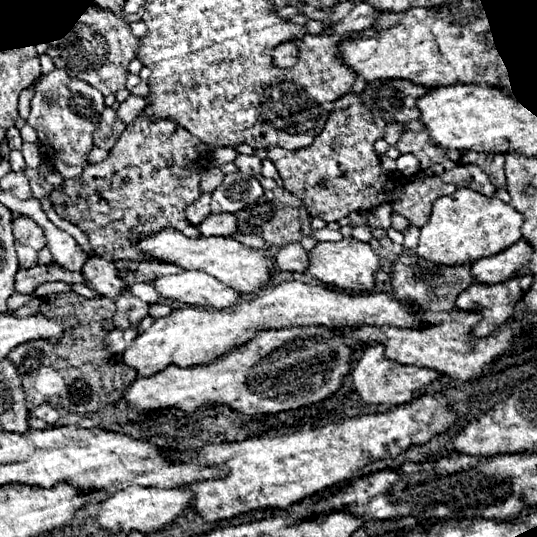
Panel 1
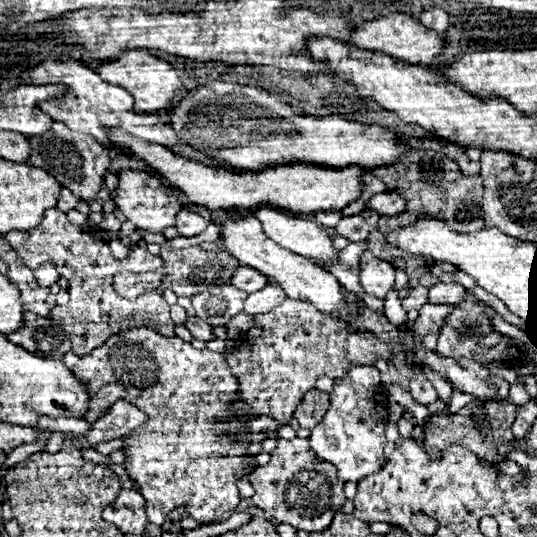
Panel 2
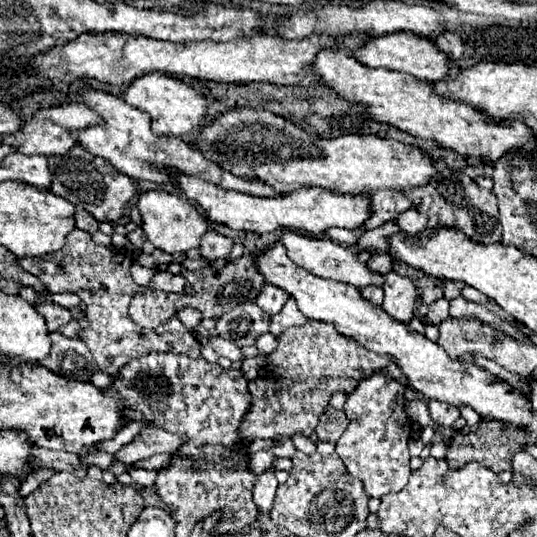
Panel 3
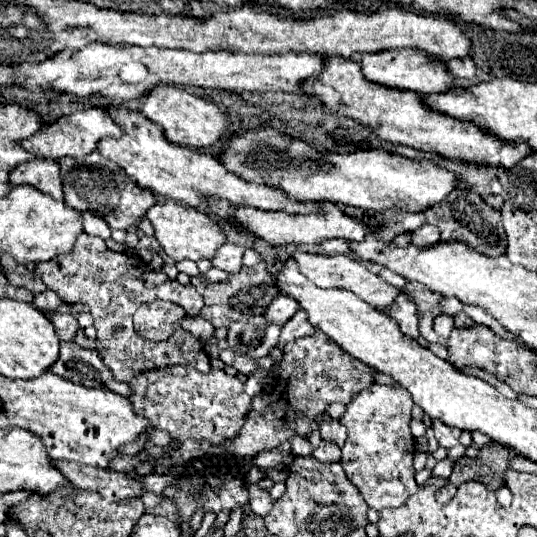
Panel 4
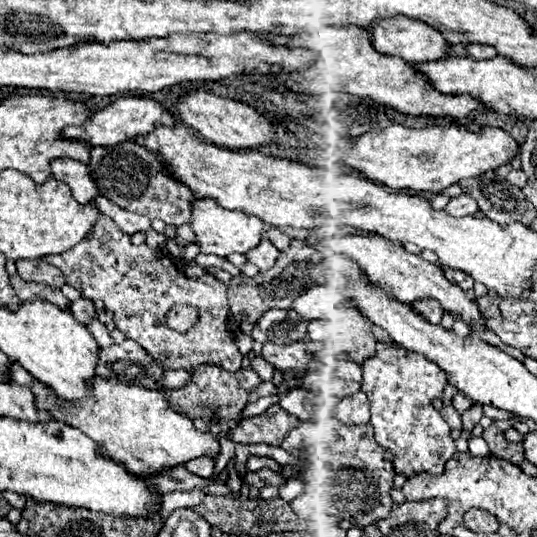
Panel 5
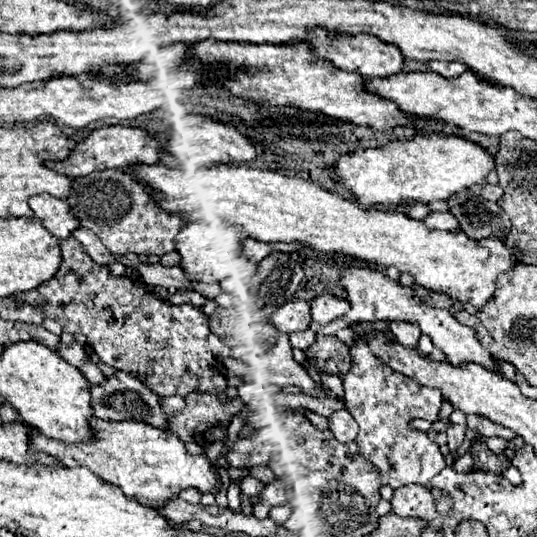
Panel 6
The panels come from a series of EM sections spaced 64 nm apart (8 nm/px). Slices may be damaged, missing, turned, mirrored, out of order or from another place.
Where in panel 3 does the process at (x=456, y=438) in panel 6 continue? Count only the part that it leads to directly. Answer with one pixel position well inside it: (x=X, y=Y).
(x=444, y=415)

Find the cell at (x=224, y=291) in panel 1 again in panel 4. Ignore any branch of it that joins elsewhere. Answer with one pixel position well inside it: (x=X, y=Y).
(x=327, y=272)

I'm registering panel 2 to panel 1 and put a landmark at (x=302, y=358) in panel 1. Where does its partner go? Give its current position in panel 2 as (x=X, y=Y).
(x=209, y=127)

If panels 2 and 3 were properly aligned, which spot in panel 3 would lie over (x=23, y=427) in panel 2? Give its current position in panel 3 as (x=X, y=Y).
(x=45, y=450)

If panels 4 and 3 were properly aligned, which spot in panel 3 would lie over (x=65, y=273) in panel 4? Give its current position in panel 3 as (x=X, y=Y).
(x=58, y=267)

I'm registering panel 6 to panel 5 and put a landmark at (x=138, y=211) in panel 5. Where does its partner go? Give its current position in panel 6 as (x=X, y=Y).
(x=116, y=242)

